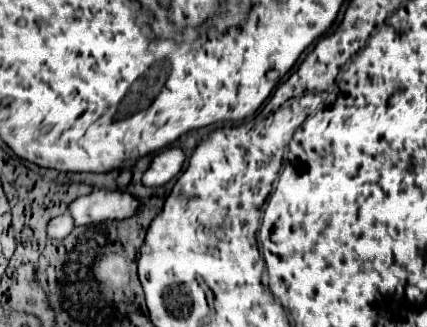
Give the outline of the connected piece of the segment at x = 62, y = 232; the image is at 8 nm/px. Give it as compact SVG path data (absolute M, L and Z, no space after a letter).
M62 214L62 216L56 216L48 222L46 230L48 230L48 238L56 238L56 240L62 240L66 238L74 228L74 222L70 218L70 214Z

